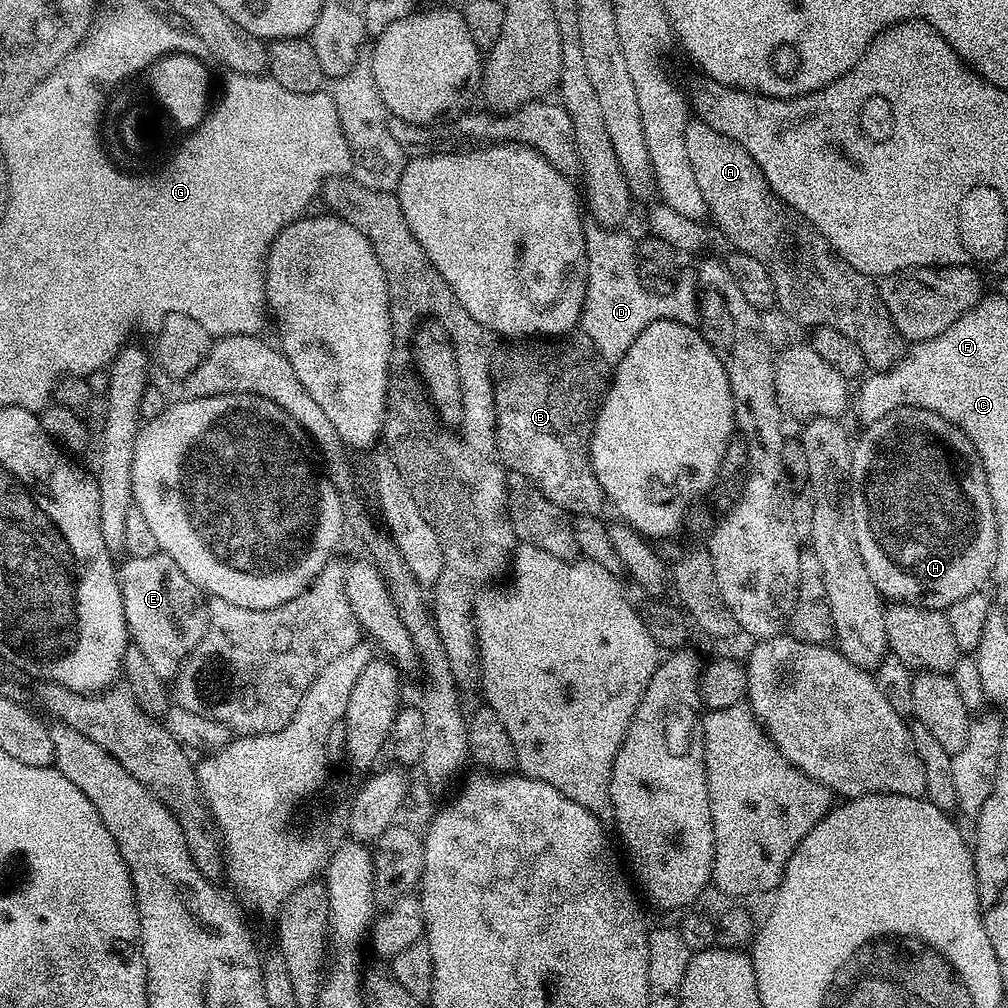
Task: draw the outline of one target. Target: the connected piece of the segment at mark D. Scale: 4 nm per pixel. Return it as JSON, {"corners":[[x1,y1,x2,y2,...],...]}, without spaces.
{"corners":[[592,222,585,227,584,241,588,251,588,285,578,328,579,331,584,331,581,332,583,339,592,343,596,355,605,365,620,364,626,350,634,346,638,334,642,334,642,330,654,322,678,320,681,324,697,323,698,293,695,275,681,275,674,287,668,290,673,292,657,294,645,288,641,282,640,275,636,272,636,246,633,237,628,237,624,230,601,228]]}

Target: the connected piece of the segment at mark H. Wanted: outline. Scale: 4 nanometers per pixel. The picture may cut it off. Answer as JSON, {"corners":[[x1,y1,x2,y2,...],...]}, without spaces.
{"corners":[[899,408,886,418,867,425,863,429,860,441,855,441,852,450,852,513,854,514,854,534,858,542,858,550,862,554,862,562,866,562,866,570,870,570,870,578,880,595,892,602,916,604,920,608,947,610,958,598,966,598,966,594,974,594,985,587,988,576,993,575,996,567,996,511,990,498,990,486,986,482,986,470,980,461,980,455,974,450,970,438,961,432,956,425,946,418,934,414,925,408]]}

